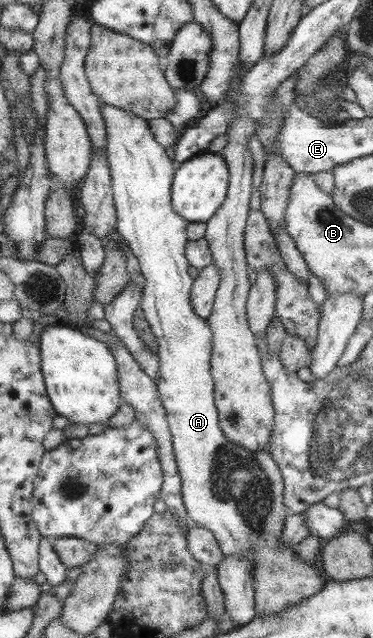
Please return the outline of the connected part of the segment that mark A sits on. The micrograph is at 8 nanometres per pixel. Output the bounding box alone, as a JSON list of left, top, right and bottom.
[101,102,326,615]

